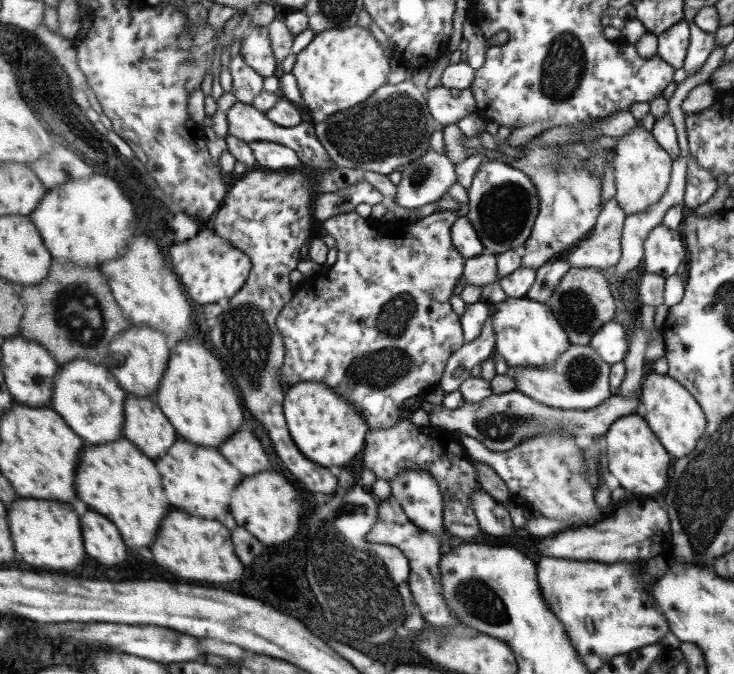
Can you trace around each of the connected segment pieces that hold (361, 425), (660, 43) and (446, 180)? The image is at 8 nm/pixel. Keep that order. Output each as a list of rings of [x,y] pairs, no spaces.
[[[305,382],[286,388],[285,414],[289,420],[289,430],[293,432],[293,440],[309,460],[334,469],[349,464],[361,450],[364,450],[370,432],[365,414],[357,408],[355,402],[341,397],[328,384]]]
[[[683,19],[665,32],[656,35],[656,55],[674,69],[681,68],[687,52],[689,33],[692,31],[689,22]]]
[[[429,149],[421,158],[401,169],[401,179],[395,201],[414,209],[437,202],[457,183],[455,164],[446,153]]]

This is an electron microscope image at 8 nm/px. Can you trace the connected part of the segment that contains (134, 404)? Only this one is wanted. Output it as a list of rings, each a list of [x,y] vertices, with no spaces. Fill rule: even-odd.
[[[128,396],[125,433],[149,458],[159,460],[177,442],[177,430],[154,398]]]

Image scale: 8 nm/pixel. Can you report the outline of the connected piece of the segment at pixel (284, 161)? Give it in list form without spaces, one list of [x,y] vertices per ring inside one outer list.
[[[253,141],[249,143],[249,146],[253,148],[253,154],[257,158],[257,166],[261,167],[261,170],[269,172],[294,170],[297,167],[301,167],[304,162],[293,148],[283,144]]]

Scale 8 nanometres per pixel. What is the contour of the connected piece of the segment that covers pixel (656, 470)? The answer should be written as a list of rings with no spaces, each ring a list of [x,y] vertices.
[[[631,413],[615,419],[607,433],[601,437],[603,456],[609,474],[617,478],[618,486],[651,499],[659,499],[665,484],[672,459],[661,446],[659,438],[653,434],[641,414]]]

